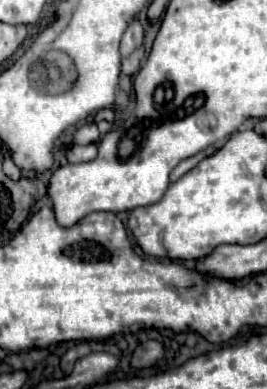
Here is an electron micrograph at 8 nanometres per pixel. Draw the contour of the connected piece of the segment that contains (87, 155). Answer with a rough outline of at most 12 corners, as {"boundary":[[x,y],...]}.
{"boundary":[[72,145],[68,151],[70,163],[92,161],[98,147]]}

